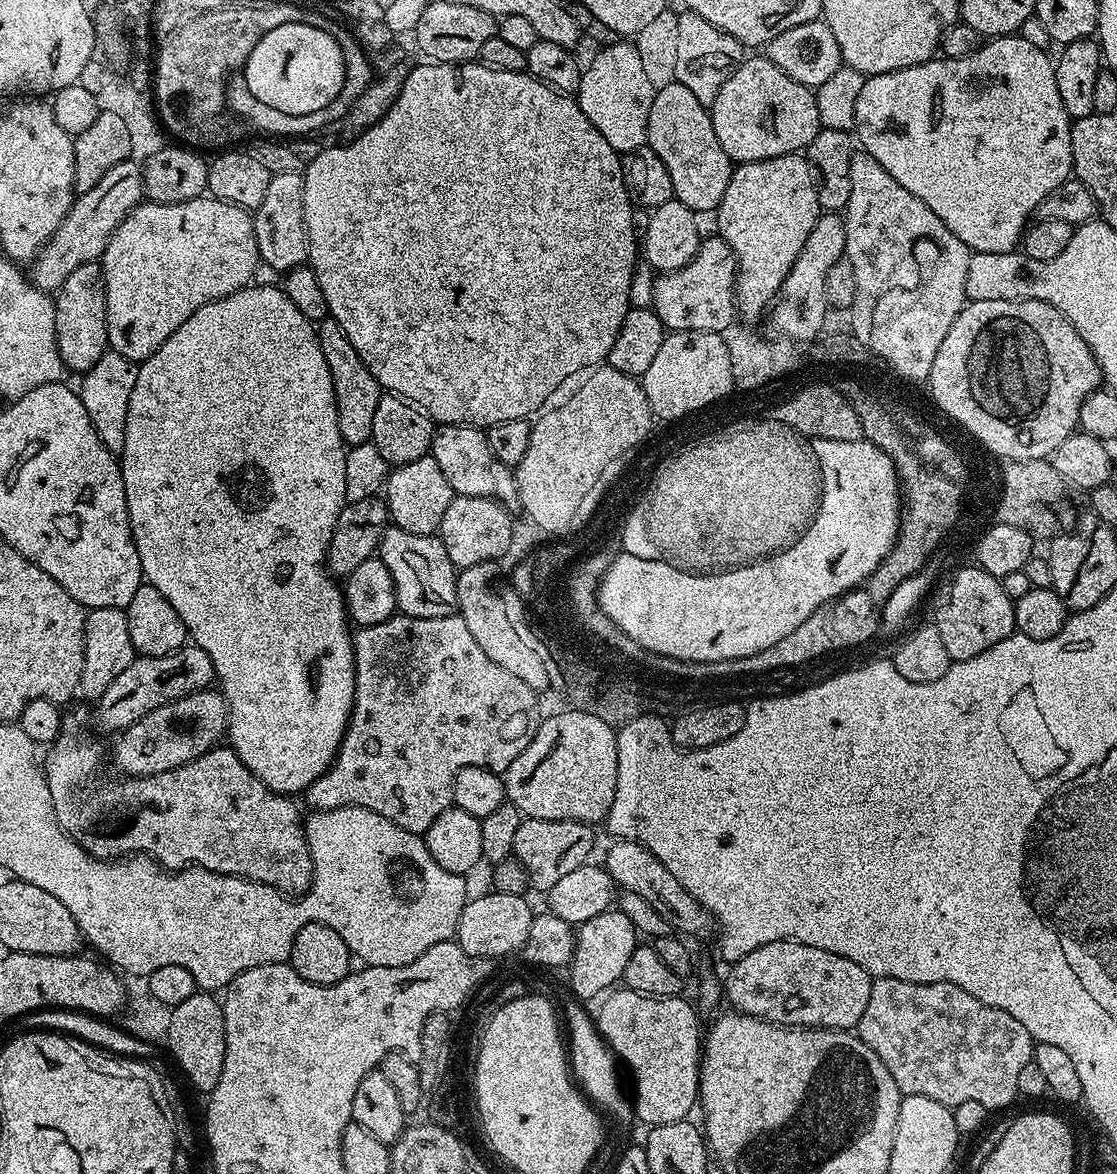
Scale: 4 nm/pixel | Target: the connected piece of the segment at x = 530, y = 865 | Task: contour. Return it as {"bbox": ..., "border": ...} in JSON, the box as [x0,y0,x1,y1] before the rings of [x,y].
{"bbox":[512,819,596,890],"border":[[[521,819],[518,826],[518,834],[514,834],[514,846],[512,856],[528,871],[528,879],[531,887],[547,890],[558,882],[558,878],[566,878],[566,874],[571,874],[573,870],[578,870],[578,866],[589,863],[592,847],[596,844],[596,836],[593,825],[583,824],[577,820],[530,820]]]}

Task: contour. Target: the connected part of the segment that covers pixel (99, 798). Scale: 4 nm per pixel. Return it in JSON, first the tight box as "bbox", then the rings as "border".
{"bbox":[42,719,312,894],"border":[[[65,719],[62,724],[62,731],[60,733],[60,737],[56,740],[55,744],[51,745],[50,751],[52,752],[48,756],[48,761],[45,759],[43,761],[42,767],[44,769],[44,777],[46,778],[46,782],[50,786],[50,798],[54,802],[54,814],[56,815],[56,821],[60,823],[60,829],[65,832],[68,836],[72,838],[72,841],[79,848],[83,848],[85,852],[88,853],[89,856],[97,859],[103,860],[105,862],[115,861],[117,858],[128,858],[135,854],[140,858],[147,858],[148,860],[155,862],[161,869],[164,870],[184,870],[189,866],[194,868],[205,868],[207,871],[217,872],[218,875],[226,875],[226,876],[236,876],[243,877],[246,880],[252,881],[254,883],[265,884],[268,887],[275,888],[277,892],[281,894],[303,894],[308,891],[308,888],[312,884],[312,859],[310,858],[310,850],[308,849],[308,834],[305,828],[305,825],[302,823],[302,816],[300,820],[300,812],[296,809],[295,799],[289,798],[287,795],[275,792],[272,788],[268,788],[265,784],[262,783],[258,777],[244,765],[243,762],[238,758],[238,754],[234,751],[231,746],[217,746],[212,748],[211,751],[205,754],[205,756],[200,756],[197,760],[192,760],[191,763],[185,764],[183,768],[176,768],[173,772],[163,772],[162,774],[158,774],[157,776],[146,776],[143,778],[119,778],[120,780],[96,780],[96,771],[100,768],[100,763],[103,762],[104,756],[106,760],[106,748],[104,752],[104,748],[99,744],[96,740],[80,740],[80,728],[75,724],[74,721]]]}

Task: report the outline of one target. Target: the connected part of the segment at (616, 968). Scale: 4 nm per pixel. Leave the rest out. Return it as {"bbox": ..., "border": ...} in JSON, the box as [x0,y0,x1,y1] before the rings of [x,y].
{"bbox":[567,910,638,1002],"border":[[[609,910],[590,918],[585,924],[579,925],[574,932],[574,943],[570,948],[570,963],[567,965],[568,984],[572,987],[571,995],[581,1001],[589,1002],[597,996],[603,997],[613,986],[621,983],[626,962],[630,962],[630,954],[638,946],[638,933],[636,927],[618,910]]]}

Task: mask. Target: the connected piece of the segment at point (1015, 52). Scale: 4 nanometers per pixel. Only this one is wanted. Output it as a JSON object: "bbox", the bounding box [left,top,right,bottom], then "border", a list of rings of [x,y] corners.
{"bbox":[854,34,1073,252],"border":[[[1019,34],[1010,36],[998,36],[981,43],[975,52],[966,58],[933,58],[922,62],[918,66],[910,66],[902,70],[894,70],[886,74],[869,76],[862,86],[862,94],[858,94],[858,106],[854,106],[856,126],[854,129],[855,139],[859,147],[871,154],[902,186],[902,190],[910,190],[918,202],[930,206],[938,218],[942,218],[942,226],[954,234],[972,252],[999,252],[1013,251],[1021,243],[1024,229],[1033,219],[1036,207],[1050,194],[1050,190],[1058,190],[1073,175],[1072,170],[1072,147],[1070,146],[1070,134],[1072,133],[1072,120],[1069,117],[1066,106],[1062,106],[1062,94],[1058,94],[1058,82],[1056,81],[1056,66],[1053,57],[1043,48],[1034,46],[1026,38]]]}

